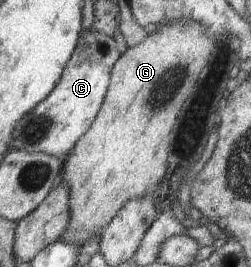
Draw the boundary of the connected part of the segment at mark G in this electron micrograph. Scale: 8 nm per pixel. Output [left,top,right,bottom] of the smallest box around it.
[61,20,216,244]

